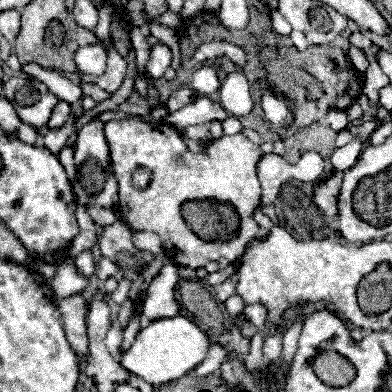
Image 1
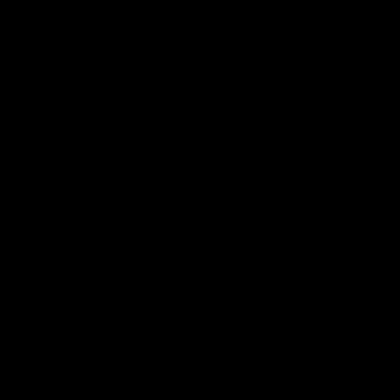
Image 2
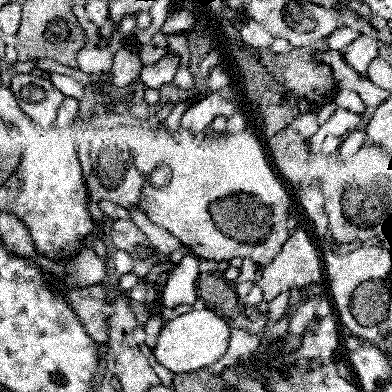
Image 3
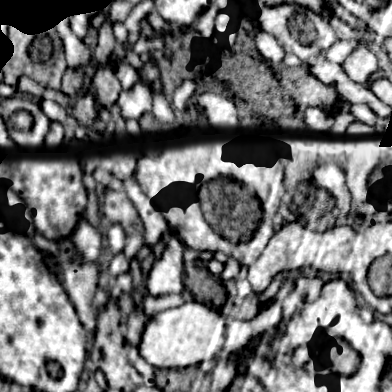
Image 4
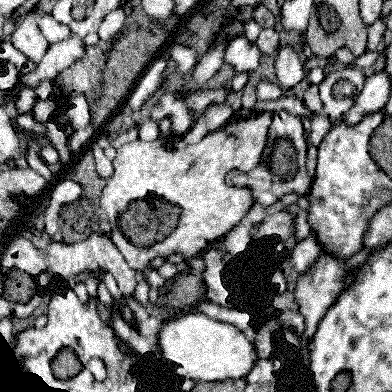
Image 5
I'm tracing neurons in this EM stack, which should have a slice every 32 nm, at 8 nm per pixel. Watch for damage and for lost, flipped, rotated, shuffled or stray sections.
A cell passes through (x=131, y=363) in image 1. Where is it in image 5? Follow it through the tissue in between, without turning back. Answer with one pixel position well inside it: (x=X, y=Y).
(x=192, y=349)

